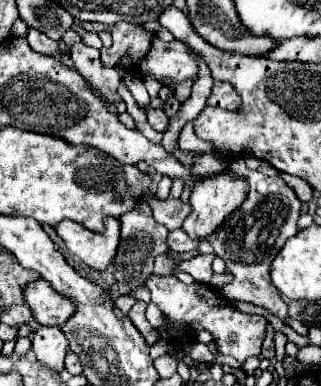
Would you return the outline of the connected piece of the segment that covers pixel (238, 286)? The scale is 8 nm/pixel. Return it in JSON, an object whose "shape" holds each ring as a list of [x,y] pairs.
{"shape":[[[244,159],[230,161],[230,167],[236,169],[236,173],[246,175],[250,183],[250,193],[246,201],[212,235],[190,239],[184,229],[176,229],[168,235],[168,247],[172,251],[186,253],[198,247],[202,241],[210,241],[210,245],[214,247],[214,253],[226,261],[228,271],[234,275],[234,281],[222,287],[222,295],[228,301],[240,299],[240,301],[256,303],[270,311],[272,315],[285,320],[288,317],[288,305],[282,301],[282,295],[268,281],[268,269],[274,257],[278,255],[278,251],[284,247],[284,243],[292,235],[298,233],[298,217],[300,217],[302,201],[296,197],[294,189],[286,185],[286,181],[280,175],[268,177],[260,171],[250,171]]]}

